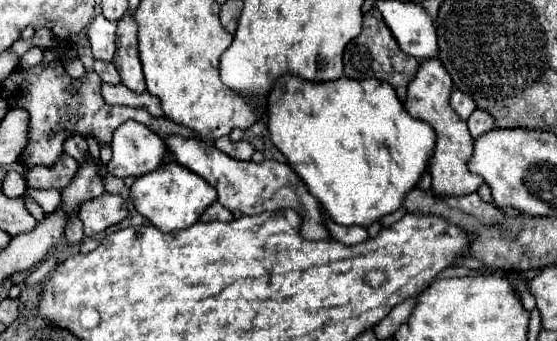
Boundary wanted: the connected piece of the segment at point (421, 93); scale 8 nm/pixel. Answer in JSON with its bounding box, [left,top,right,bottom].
[404,59,484,195]

